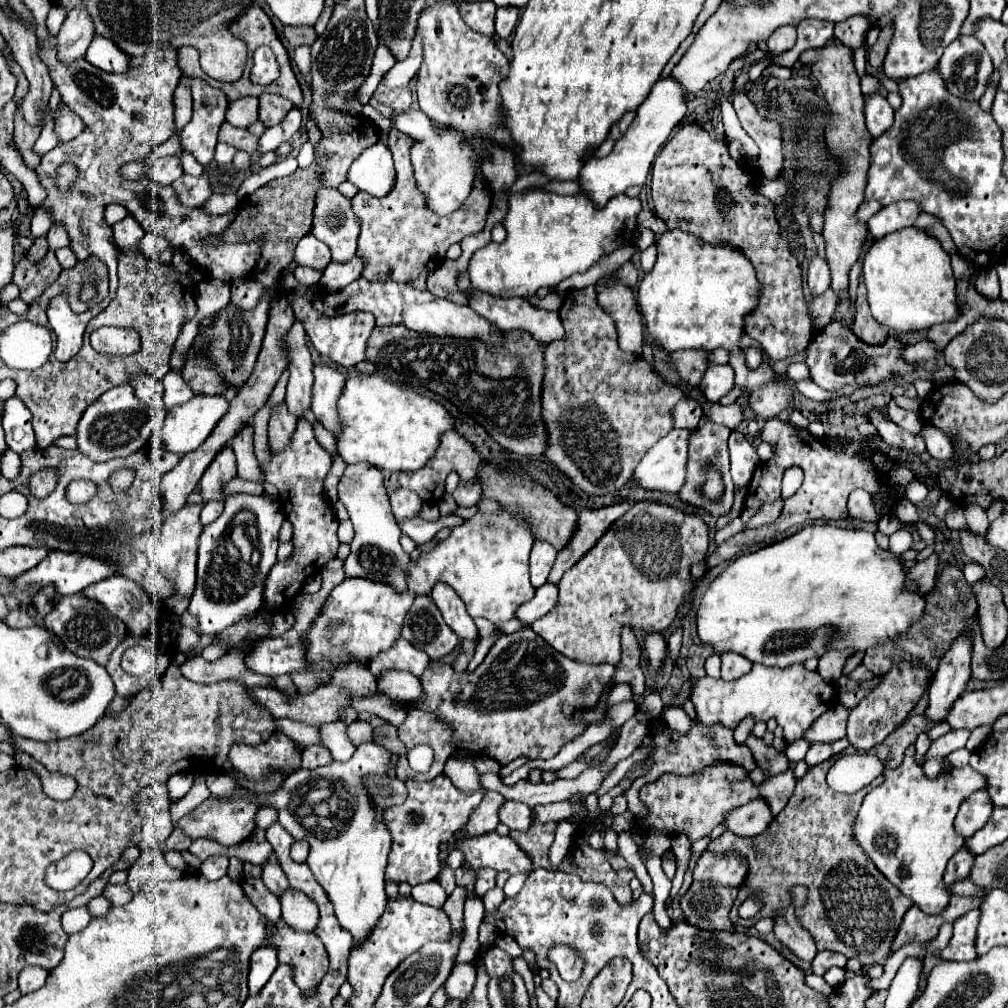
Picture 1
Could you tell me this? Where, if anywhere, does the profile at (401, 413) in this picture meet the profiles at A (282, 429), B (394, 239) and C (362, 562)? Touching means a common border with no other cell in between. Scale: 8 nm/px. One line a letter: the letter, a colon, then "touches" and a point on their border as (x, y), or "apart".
A: apart
B: apart
C: touches (369, 463)

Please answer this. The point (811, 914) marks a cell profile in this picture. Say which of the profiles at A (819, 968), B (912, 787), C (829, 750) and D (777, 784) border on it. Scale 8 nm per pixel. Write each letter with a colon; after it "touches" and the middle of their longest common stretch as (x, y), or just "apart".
A: touches (834, 952)
B: touches (867, 854)
C: touches (824, 761)
D: touches (788, 800)

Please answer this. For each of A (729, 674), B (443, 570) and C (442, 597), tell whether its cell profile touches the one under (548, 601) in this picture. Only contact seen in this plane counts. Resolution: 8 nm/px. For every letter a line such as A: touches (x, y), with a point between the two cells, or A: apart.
A: apart
B: touches (523, 603)
C: apart

